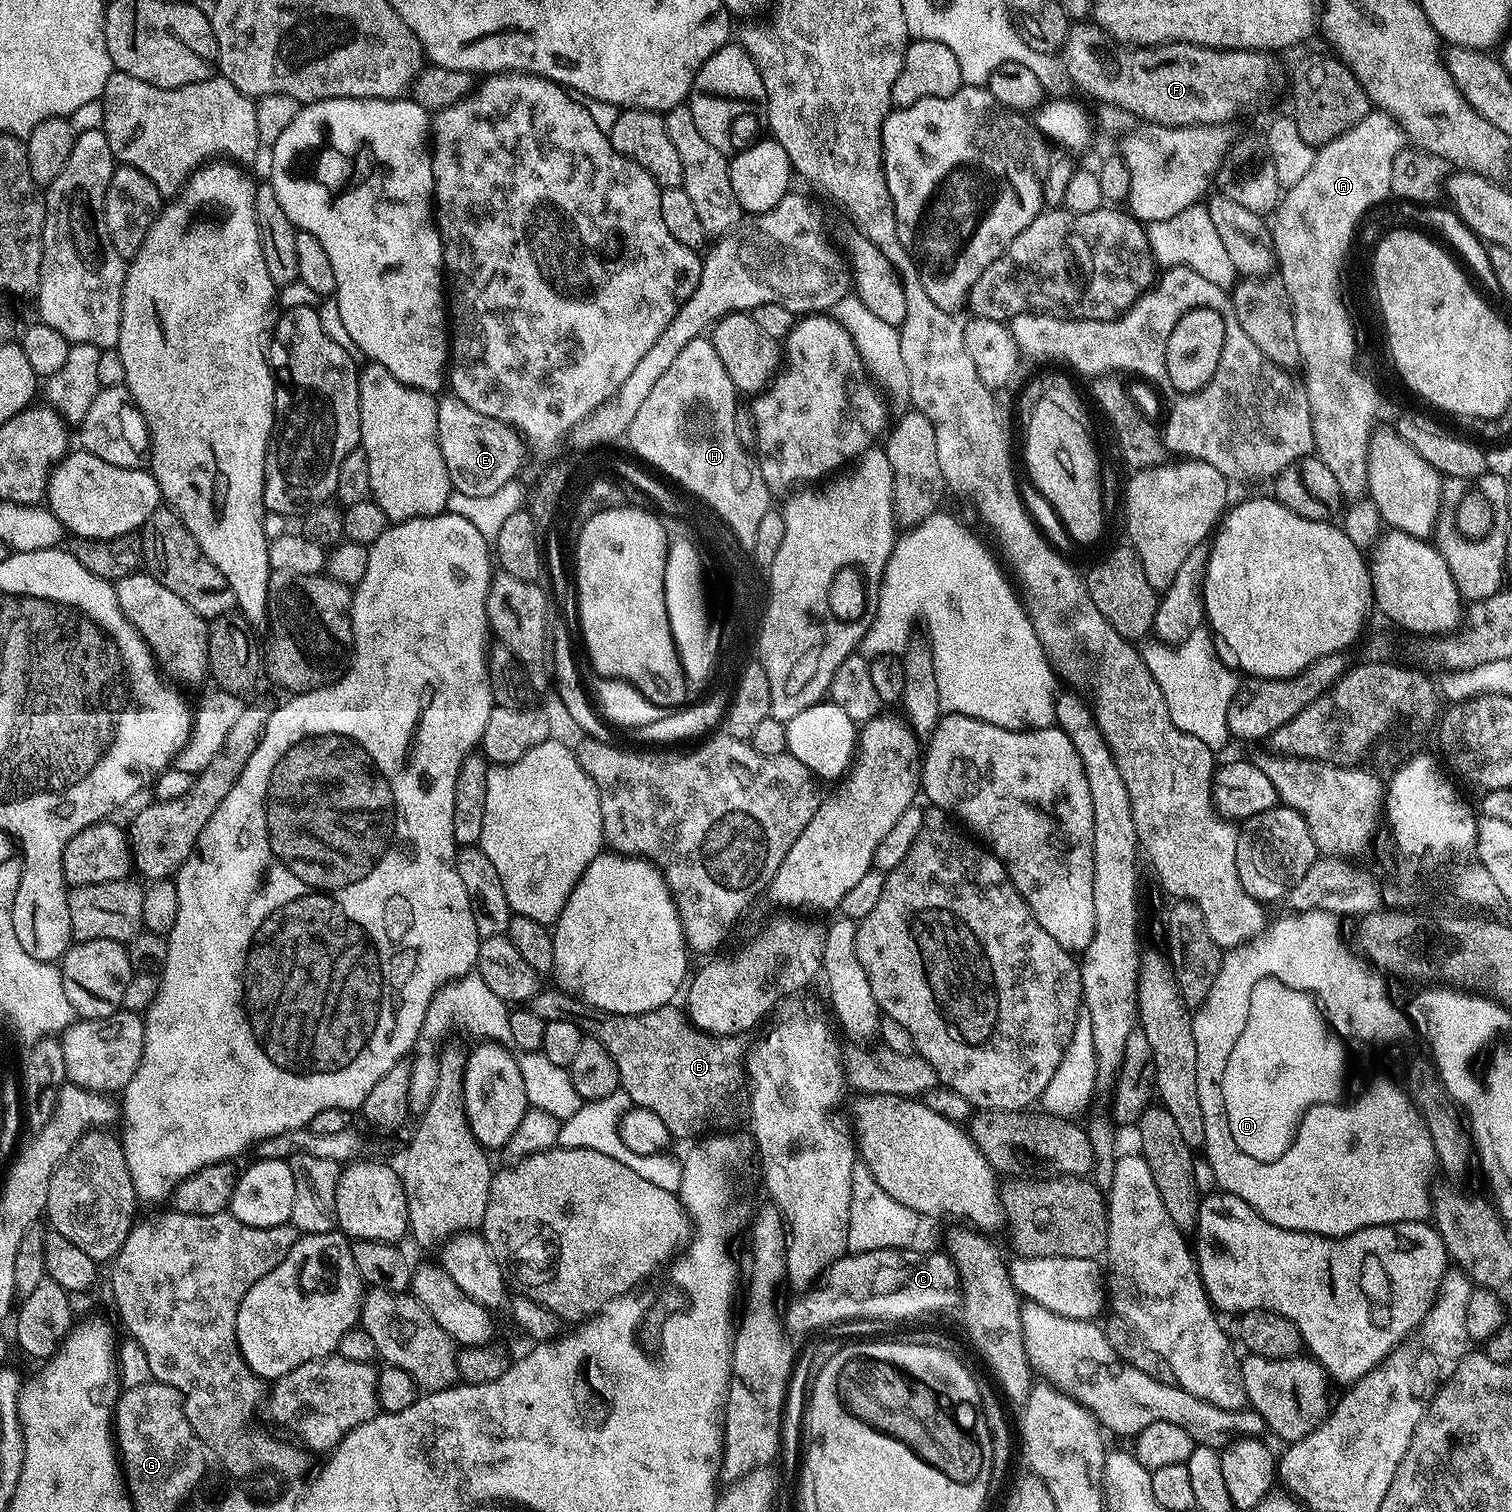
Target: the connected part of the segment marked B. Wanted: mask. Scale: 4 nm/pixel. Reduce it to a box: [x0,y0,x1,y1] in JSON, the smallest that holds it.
[530,987,746,1141]

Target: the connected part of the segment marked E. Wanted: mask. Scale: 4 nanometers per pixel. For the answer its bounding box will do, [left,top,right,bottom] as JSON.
[436,394,525,497]

